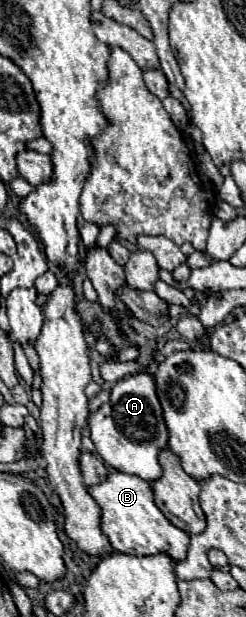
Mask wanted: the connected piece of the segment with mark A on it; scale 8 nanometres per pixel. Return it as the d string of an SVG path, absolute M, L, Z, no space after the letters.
M148 372L124 376L110 392L110 400L88 416L90 438L102 456L102 460L118 472L140 476L142 480L154 482L162 476L158 452L168 446L168 430L162 416L162 406L156 396L154 376Z

